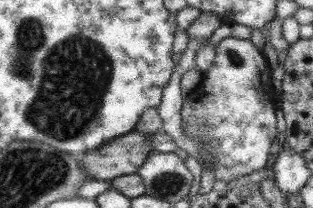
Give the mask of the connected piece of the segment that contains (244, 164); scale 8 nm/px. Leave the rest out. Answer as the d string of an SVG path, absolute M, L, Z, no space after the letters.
M224 37L214 45L212 68L203 72L200 84L191 92L189 100L184 100L181 114L183 134L190 139L202 138L204 148L208 148L214 158L215 180L228 182L238 177L260 171L266 166L268 148L276 136L276 96L271 85L271 69L260 49L254 47L248 38Z

